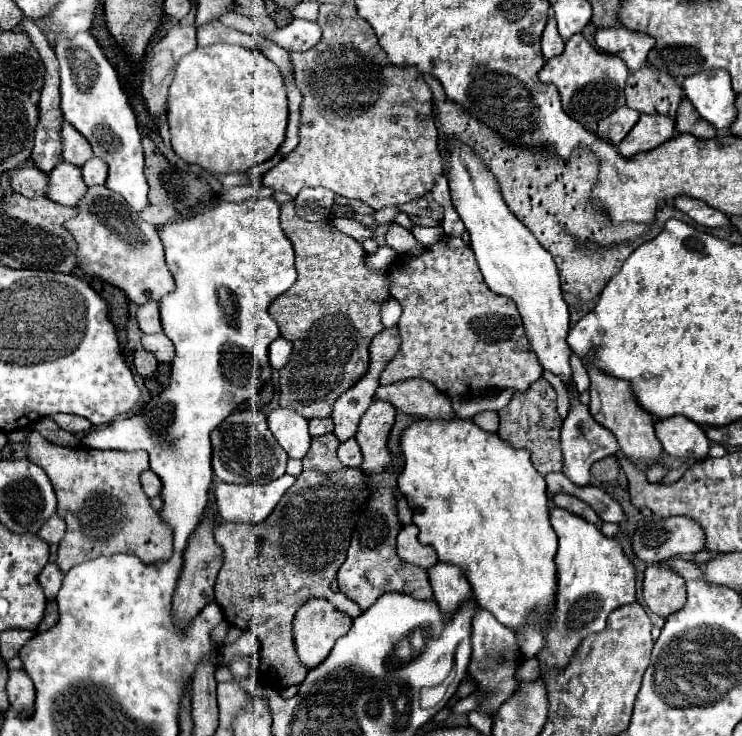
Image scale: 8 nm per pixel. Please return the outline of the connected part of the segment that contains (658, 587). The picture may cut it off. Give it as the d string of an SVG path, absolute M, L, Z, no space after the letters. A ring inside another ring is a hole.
M651 564L645 570L643 598L653 614L667 618L685 604L685 580L669 568Z

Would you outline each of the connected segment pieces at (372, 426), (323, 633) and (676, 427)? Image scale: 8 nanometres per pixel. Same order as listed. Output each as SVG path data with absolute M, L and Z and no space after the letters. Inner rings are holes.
M375 400L369 406L367 414L361 418L355 440L359 442L363 452L361 470L365 474L379 474L385 472L385 468L393 468L395 474L401 472L397 460L391 456L387 448L389 432L395 424L395 414L397 412L389 402Z
M311 598L307 604L303 604L293 622L293 638L295 638L295 646L297 646L297 656L303 662L303 666L307 670L317 668L329 656L335 642L349 632L351 624L353 624L353 620L345 612L335 610L333 604L329 604L327 600Z
M671 416L671 420L657 422L655 432L669 456L703 460L709 454L711 440L705 436L705 430L683 416Z

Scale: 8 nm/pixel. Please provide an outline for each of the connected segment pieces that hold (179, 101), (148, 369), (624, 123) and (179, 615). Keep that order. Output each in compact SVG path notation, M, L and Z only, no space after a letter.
M235 44L197 46L193 52L183 56L175 68L175 78L169 86L167 112L173 150L185 162L197 164L213 174L247 172L269 160L285 140L289 116L287 88L281 70L259 50Z
M137 348L135 350L135 370L143 376L143 378L151 378L157 370L157 360L151 352L143 350L143 348Z
M621 106L611 116L603 118L599 122L597 134L599 134L599 138L605 138L613 144L619 144L631 132L631 128L637 124L637 120L639 120L639 112L635 112L627 106Z
M207 516L191 534L183 560L185 560L183 572L181 572L181 578L177 582L177 590L173 596L173 614L175 614L175 624L179 624L179 626L185 626L191 618L197 616L199 610L203 610L203 606L207 606L213 600L213 586L215 586L217 574L219 574L219 568L223 564L223 550L213 538L213 518L211 516Z

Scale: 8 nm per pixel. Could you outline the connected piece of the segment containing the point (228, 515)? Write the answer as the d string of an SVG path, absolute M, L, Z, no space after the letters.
M289 474L263 486L219 482L215 488L219 516L227 522L259 524L273 512L273 508L293 482L295 478Z

